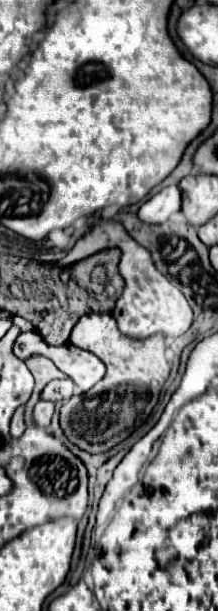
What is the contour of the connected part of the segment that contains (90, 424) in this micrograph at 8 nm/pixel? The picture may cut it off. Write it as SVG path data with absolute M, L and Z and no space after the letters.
M90 313L74 325L70 343L92 351L106 365L106 375L88 393L72 397L66 405L62 405L60 427L68 441L78 445L82 451L106 453L130 437L158 403L160 389L170 375L170 365L164 355L164 337L152 335L148 339L132 339L118 331L116 321L110 315Z

